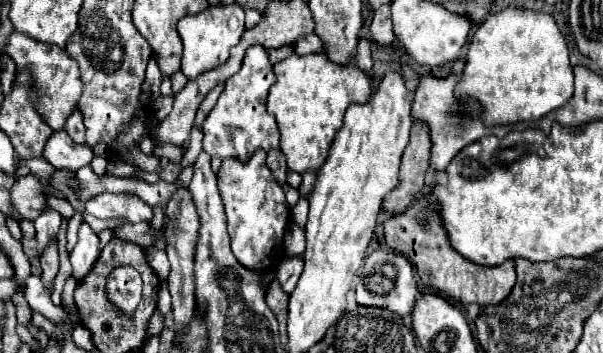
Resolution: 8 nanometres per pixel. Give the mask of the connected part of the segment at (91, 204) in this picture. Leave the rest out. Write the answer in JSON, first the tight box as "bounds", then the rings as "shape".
{"bounds":[87,194,153,222],"shape":[[[99,194],[87,202],[87,212],[95,218],[127,218],[129,222],[151,222],[153,208],[131,194]]]}

